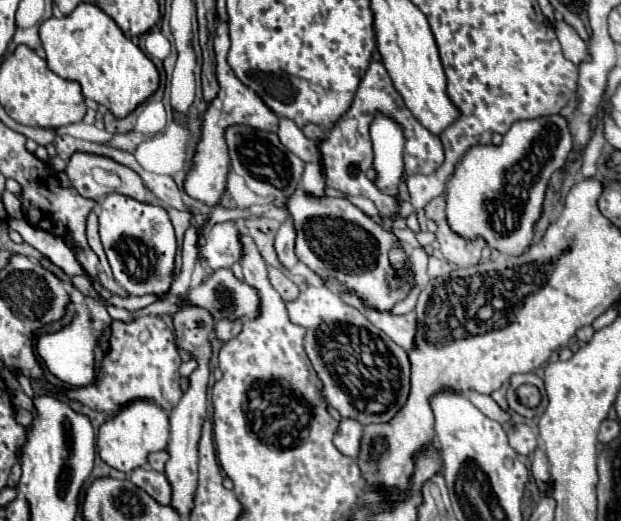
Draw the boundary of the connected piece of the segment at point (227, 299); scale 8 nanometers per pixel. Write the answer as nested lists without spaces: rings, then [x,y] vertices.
[[[218,269],[188,291],[188,303],[208,309],[214,319],[238,319],[256,317],[260,299],[256,289],[238,281],[230,269]]]

